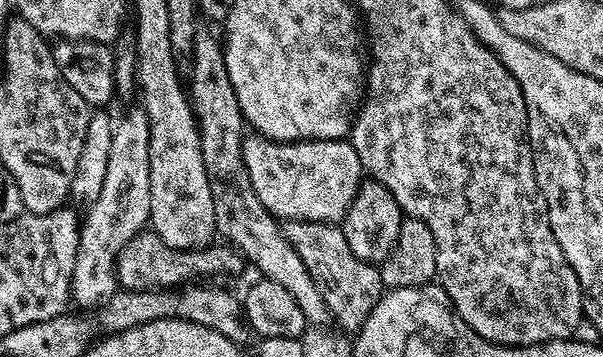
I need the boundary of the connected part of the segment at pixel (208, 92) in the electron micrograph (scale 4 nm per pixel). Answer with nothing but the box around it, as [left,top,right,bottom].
[189,28,332,327]

